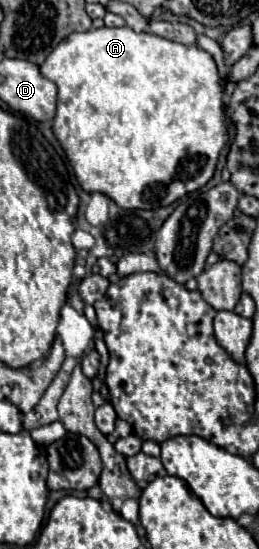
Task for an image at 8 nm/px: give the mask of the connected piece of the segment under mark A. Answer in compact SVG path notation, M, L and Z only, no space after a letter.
M103 26L103 28L91 28L89 32L73 32L71 36L61 40L59 46L39 66L39 70L47 80L55 82L59 88L57 114L53 120L53 134L59 140L61 148L65 150L65 156L67 156L69 164L73 166L77 182L81 184L81 188L85 192L89 192L89 194L101 192L101 194L109 196L119 208L125 208L125 210L135 210L135 208L155 210L155 208L173 204L175 200L183 198L185 194L189 194L193 190L199 190L213 176L219 152L227 142L227 126L225 126L225 114L223 114L223 86L219 84L217 64L211 58L211 54L207 54L205 50L201 50L197 46L183 46L183 44L165 40L161 36L149 34L149 32L133 32L129 26L123 26L123 28L105 28Z

